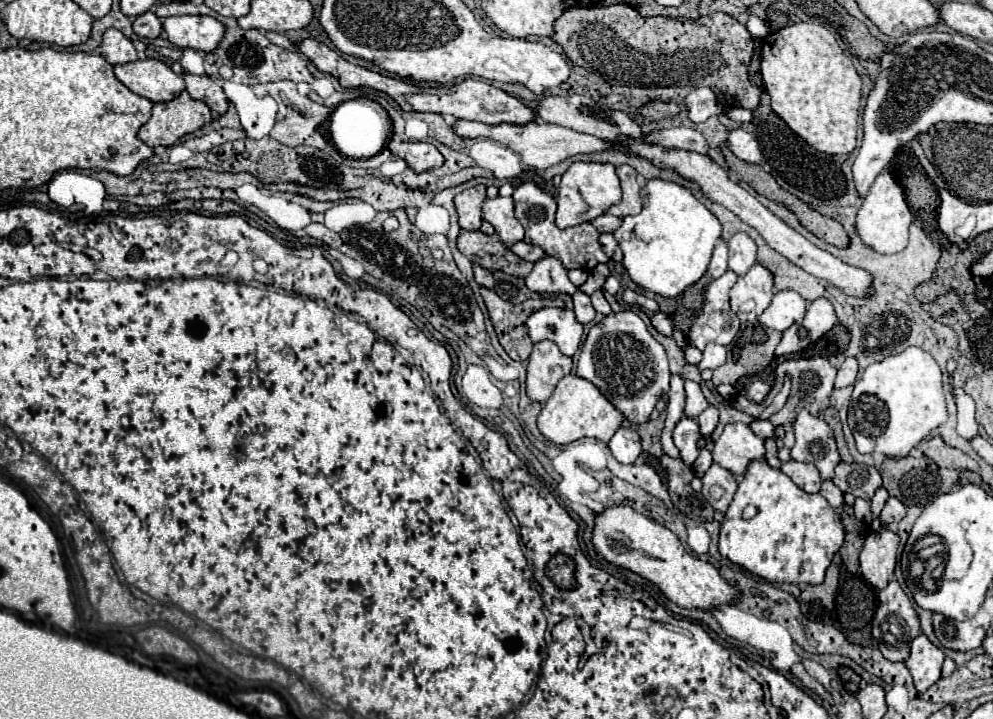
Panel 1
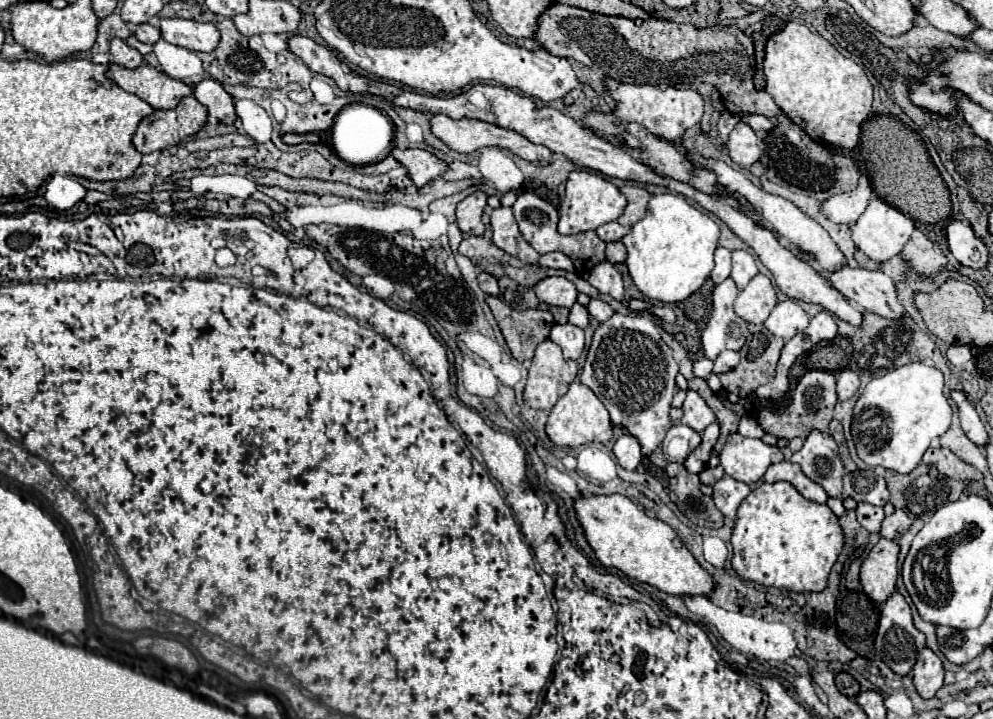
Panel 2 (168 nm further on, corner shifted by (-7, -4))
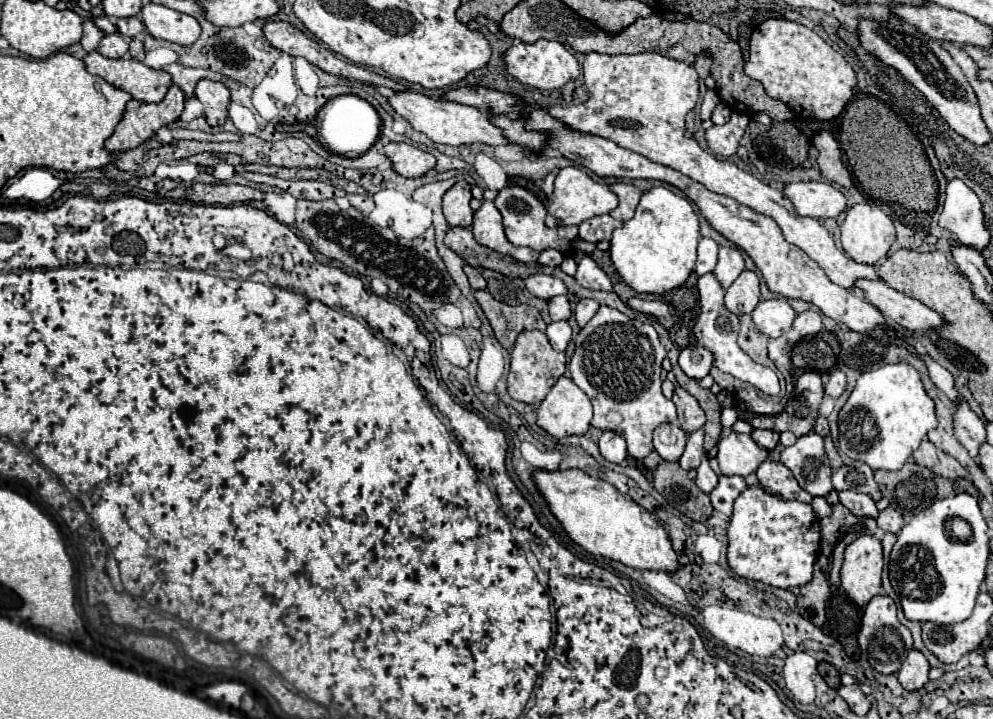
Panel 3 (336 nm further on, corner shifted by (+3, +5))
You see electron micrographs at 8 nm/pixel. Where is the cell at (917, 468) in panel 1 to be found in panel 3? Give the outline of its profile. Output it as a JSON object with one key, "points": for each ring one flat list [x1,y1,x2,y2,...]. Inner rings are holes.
{"points":[[908,461,898,471,874,471,882,495,892,507,904,511,922,511,932,501,954,493,954,483,930,469]]}

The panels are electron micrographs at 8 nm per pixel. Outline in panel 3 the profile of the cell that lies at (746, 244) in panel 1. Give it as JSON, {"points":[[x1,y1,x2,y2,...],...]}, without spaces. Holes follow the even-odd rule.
{"points":[[720,247,718,265,714,269,714,275,722,283,722,287,728,289,742,271,744,271,742,251,738,247]]}

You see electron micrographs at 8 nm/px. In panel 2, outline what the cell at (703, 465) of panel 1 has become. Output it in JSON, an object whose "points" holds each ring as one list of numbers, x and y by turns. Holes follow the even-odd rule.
{"points":[[722,466,706,468,706,470,700,474,700,482,702,482,702,484,716,484,722,476,724,476,724,468,722,468]]}

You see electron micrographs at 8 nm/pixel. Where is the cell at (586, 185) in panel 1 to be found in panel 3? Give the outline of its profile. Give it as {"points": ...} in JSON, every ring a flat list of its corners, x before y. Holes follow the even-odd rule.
{"points":[[564,167,556,175,554,181,554,193,548,199,548,215,546,215,546,225,548,227,560,227,560,225,580,225,582,221,590,217,598,217,604,213,610,213,618,205,618,197,610,191,606,183,594,181,584,169,578,167]]}

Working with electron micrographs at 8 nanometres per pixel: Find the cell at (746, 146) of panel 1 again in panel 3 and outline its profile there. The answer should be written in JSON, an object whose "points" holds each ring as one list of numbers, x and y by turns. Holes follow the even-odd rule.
{"points":[[734,111,730,115,728,123,714,125,712,129,706,131,706,139,708,139,710,149,714,149,722,157,734,155,736,149,738,149,738,145,740,145,742,135,744,135,744,131,748,127,748,123,750,123,750,117,748,115]]}

